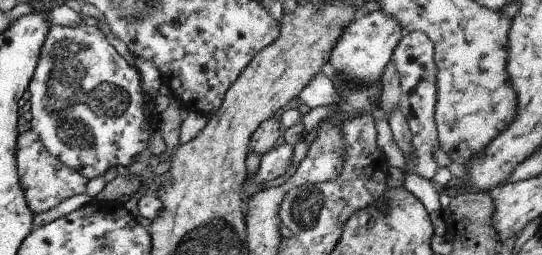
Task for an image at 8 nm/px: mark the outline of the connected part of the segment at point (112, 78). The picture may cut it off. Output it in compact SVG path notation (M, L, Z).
M83 22L69 27L51 25L28 89L32 115L30 130L37 134L47 153L87 181L103 175L109 167L126 166L146 150L145 142L153 130L148 127L148 114L143 113L145 102L141 100L143 90L138 72L115 52L98 27Z

